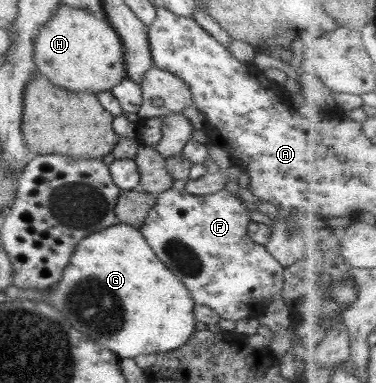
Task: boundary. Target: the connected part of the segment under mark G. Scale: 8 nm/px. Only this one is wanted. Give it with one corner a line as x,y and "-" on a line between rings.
125,223
81,239
61,277
41,299
47,299
73,329
109,349
119,360
175,350
195,332
189,292
159,261
139,230

